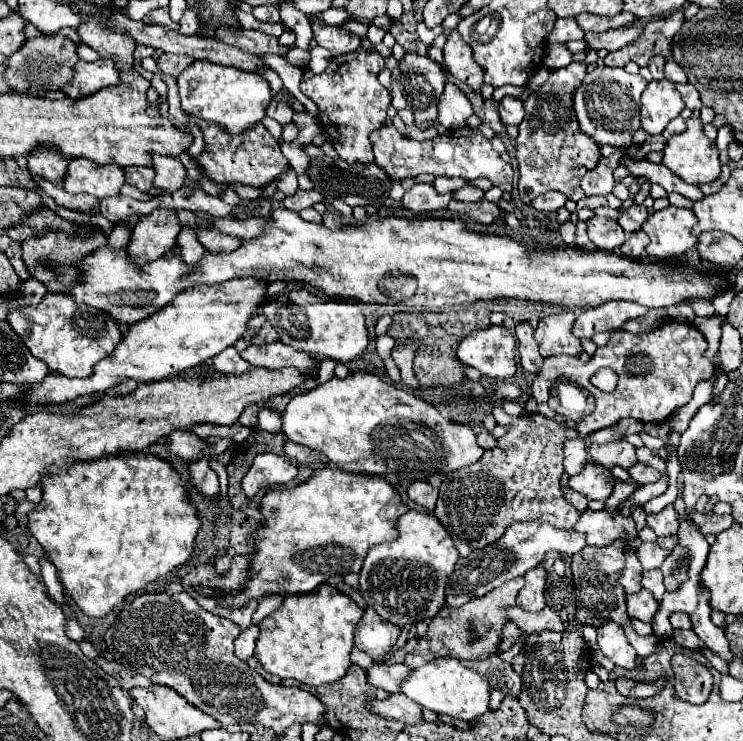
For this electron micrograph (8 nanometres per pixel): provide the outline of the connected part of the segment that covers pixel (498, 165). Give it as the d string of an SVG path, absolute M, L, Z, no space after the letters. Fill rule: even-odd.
M382 126L376 132L372 132L370 140L376 158L374 164L394 180L414 178L422 172L430 172L434 176L458 176L464 180L488 178L494 186L506 192L512 190L512 166L506 164L498 152L494 152L490 140L484 138L482 132L476 128L464 126L438 134L436 138L418 142L412 138L404 138L394 126Z

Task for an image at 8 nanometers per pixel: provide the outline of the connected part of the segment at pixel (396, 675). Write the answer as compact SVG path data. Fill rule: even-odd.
M374 664L366 672L368 672L368 680L372 686L378 686L378 688L392 694L392 692L400 690L402 680L406 680L412 670L406 664L392 664L392 666Z

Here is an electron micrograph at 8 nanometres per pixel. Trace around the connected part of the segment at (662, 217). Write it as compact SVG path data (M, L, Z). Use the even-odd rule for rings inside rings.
M668 206L660 212L654 212L642 226L648 234L650 244L646 252L654 258L676 258L686 250L696 246L696 236L692 236L692 226L696 216L688 208Z

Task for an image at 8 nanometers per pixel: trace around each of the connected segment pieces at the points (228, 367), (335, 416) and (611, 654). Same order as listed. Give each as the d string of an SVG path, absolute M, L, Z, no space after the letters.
M226 348L220 354L216 354L216 358L212 358L212 366L218 372L232 372L232 374L246 372L250 368L250 364L244 358L240 358L236 348Z
M366 372L346 378L334 376L294 396L284 410L282 422L286 438L318 450L342 470L382 474L386 480L396 478L400 484L466 468L484 454L470 426L448 422L436 406L414 396L410 390Z
M608 622L598 630L598 646L606 658L610 658L616 666L626 670L634 668L636 652L628 644L624 630L616 622Z

